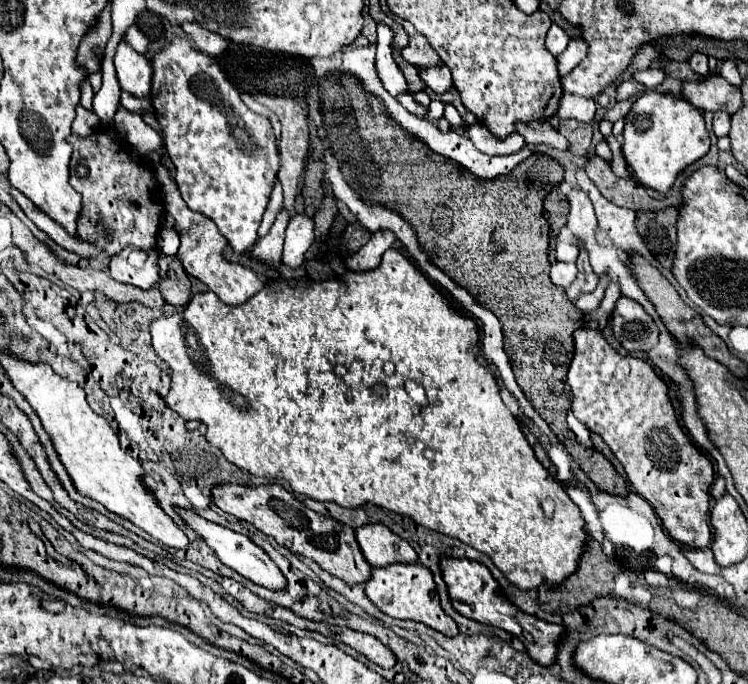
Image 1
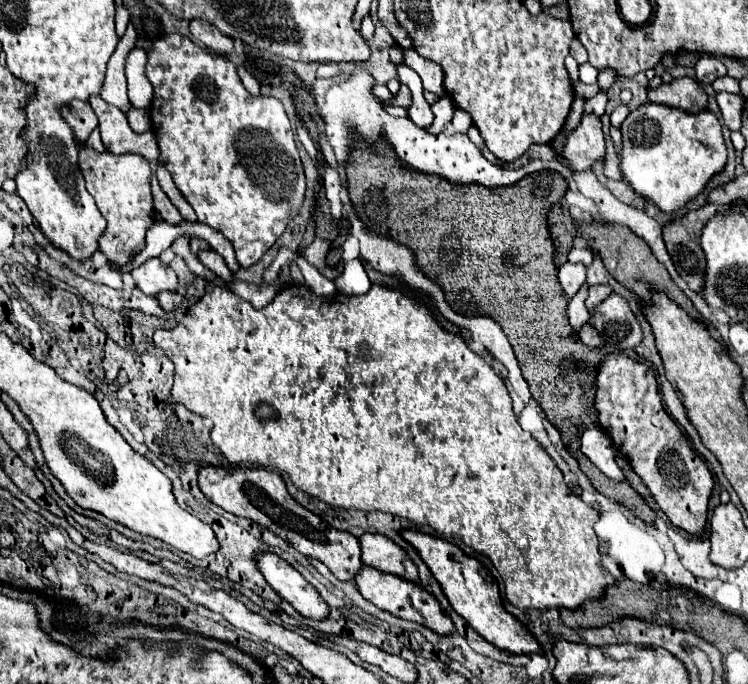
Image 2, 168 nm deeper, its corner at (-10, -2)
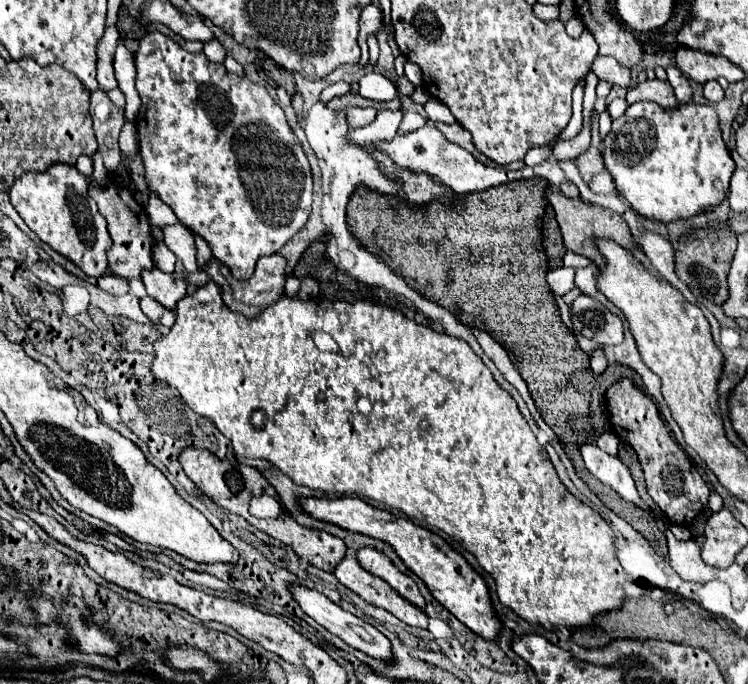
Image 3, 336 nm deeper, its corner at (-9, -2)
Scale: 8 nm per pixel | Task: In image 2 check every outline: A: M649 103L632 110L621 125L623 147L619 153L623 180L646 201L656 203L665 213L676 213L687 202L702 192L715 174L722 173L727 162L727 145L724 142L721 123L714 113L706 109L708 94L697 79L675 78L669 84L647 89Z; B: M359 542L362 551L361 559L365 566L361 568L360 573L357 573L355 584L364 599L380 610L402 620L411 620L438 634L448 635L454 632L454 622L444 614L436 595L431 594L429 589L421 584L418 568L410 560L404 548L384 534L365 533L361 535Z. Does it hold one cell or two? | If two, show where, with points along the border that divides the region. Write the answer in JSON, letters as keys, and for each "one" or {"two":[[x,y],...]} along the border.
{"A":{"two":[[649,102],[653,101],[663,105],[680,107],[694,113],[705,109]]},"B":{"two":[[365,565],[376,567],[413,582],[419,582]]}}

